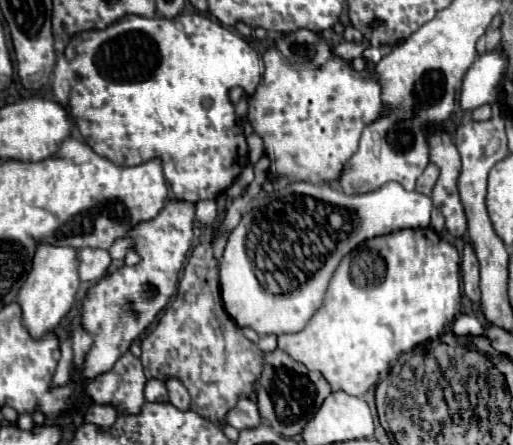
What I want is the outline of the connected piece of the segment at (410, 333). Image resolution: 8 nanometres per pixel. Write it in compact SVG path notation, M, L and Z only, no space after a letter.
M403 228L365 240L337 266L323 304L297 334L279 336L279 348L325 376L333 390L363 396L389 374L391 360L451 328L461 304L459 252L433 228Z

